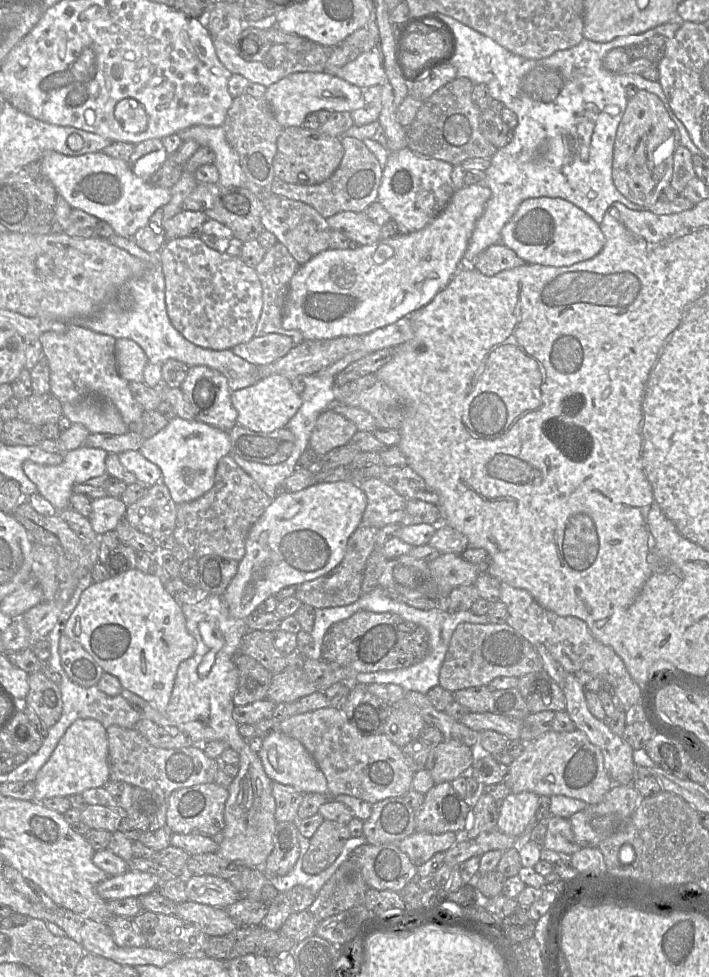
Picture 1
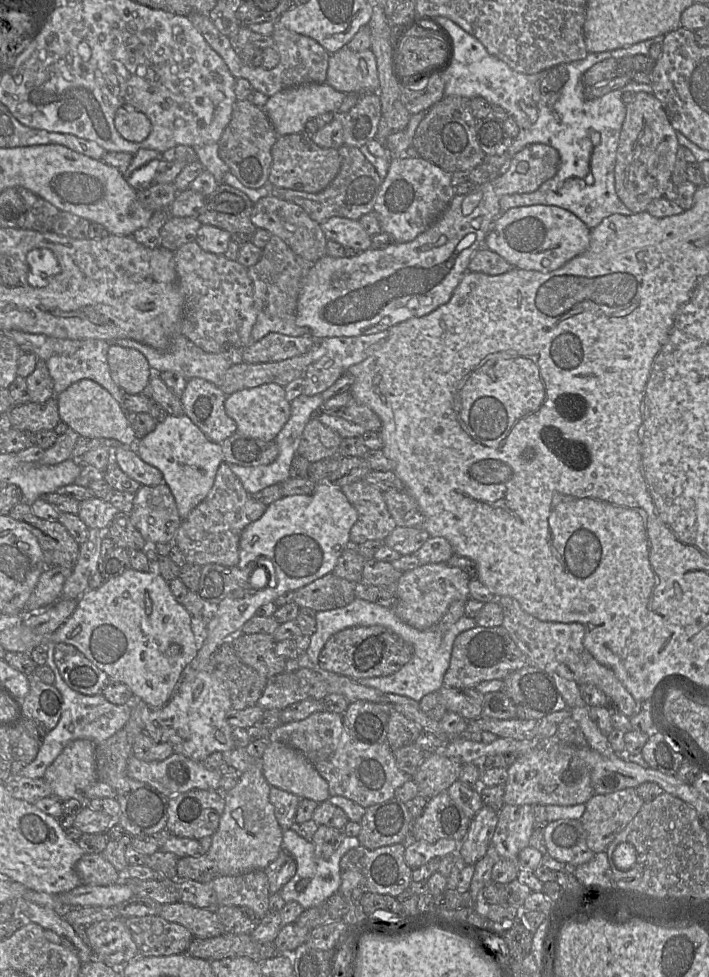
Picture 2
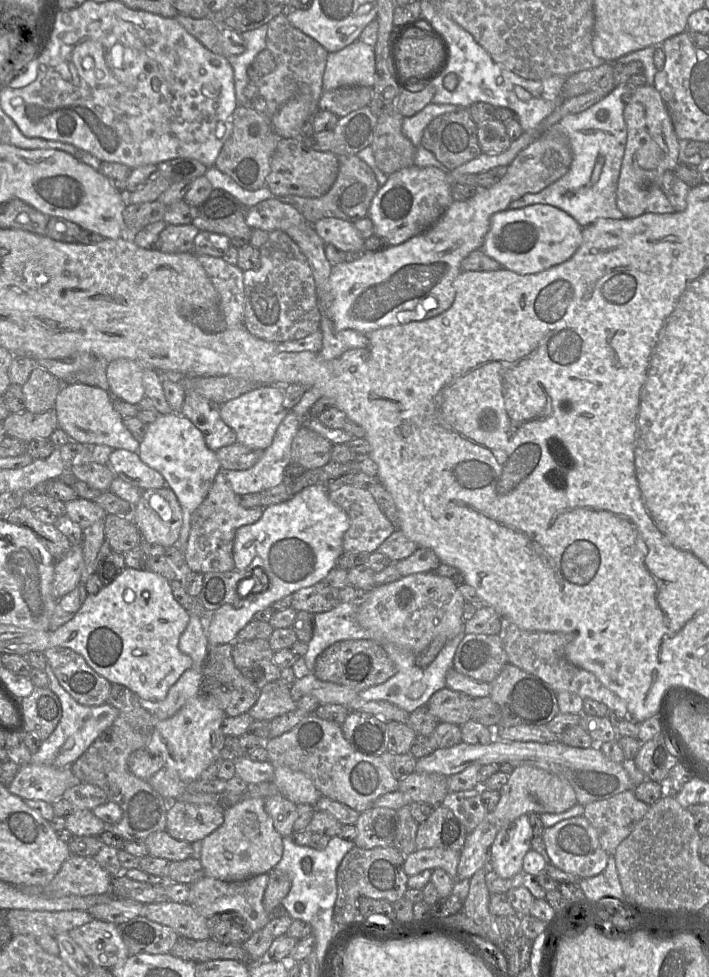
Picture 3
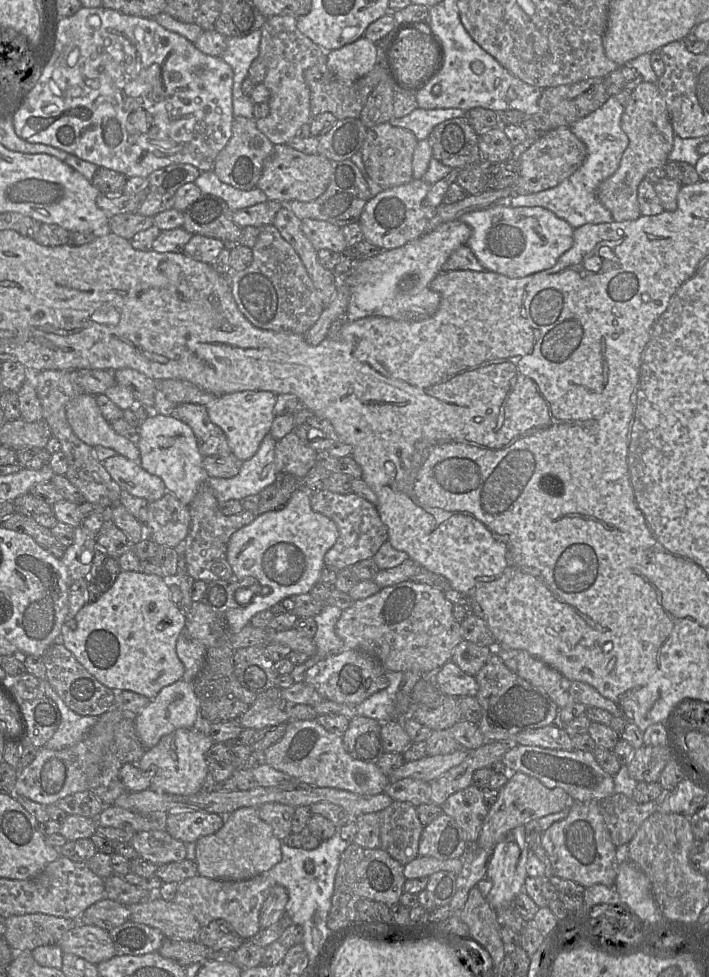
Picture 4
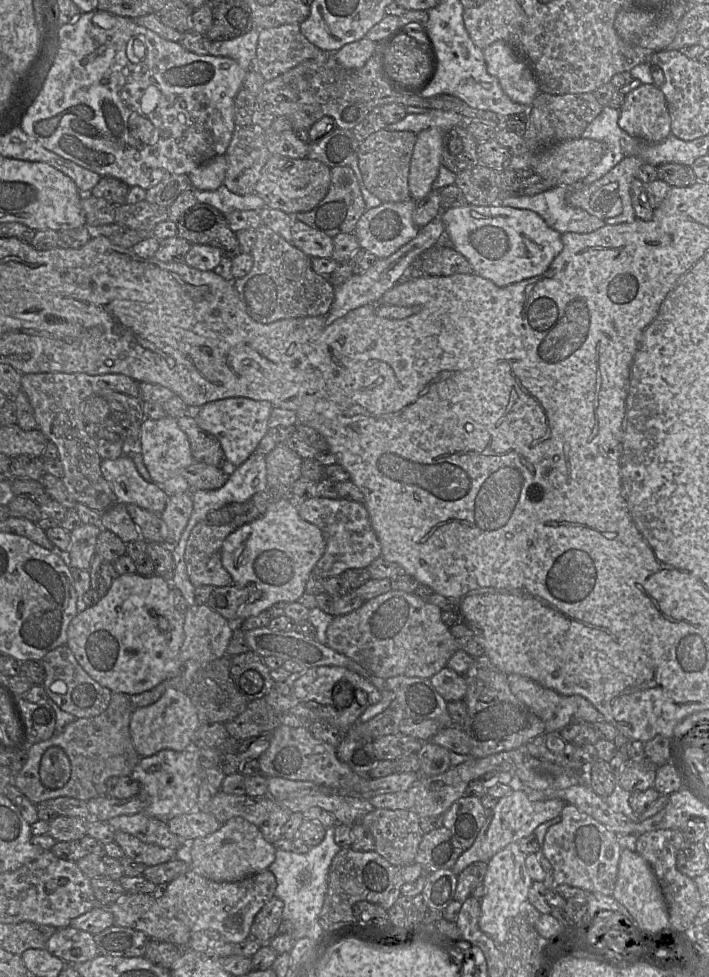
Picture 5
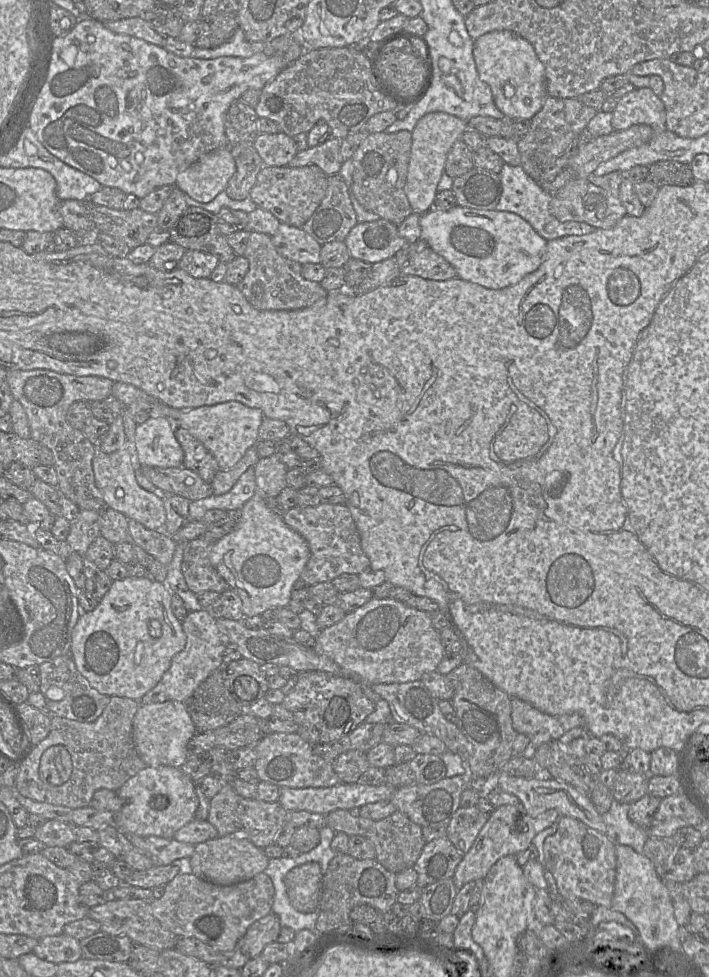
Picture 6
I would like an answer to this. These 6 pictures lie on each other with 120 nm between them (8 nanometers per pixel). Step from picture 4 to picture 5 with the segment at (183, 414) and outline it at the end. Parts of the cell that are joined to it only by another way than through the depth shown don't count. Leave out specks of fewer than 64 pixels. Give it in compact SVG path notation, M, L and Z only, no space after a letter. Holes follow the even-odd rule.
M193 411L179 417L177 422L180 429L188 436L194 462L227 467L220 442L198 426Z

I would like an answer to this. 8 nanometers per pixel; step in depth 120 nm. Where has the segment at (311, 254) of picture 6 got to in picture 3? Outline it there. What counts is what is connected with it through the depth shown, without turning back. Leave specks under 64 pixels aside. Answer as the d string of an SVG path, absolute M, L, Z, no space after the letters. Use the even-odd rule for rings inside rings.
M322 218L312 224L325 244L332 244L343 252L362 250L365 239L353 223L339 218Z

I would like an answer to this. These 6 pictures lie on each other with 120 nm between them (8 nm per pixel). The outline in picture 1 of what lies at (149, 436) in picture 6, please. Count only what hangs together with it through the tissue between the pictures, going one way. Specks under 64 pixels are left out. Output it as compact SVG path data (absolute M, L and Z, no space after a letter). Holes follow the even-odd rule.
M175 417L170 419L167 425L157 434L143 440L139 452L160 468L162 473L161 483L168 488L172 500L179 505L198 499L213 487L217 464L221 458L231 454L231 443L229 432L196 420L189 421Z

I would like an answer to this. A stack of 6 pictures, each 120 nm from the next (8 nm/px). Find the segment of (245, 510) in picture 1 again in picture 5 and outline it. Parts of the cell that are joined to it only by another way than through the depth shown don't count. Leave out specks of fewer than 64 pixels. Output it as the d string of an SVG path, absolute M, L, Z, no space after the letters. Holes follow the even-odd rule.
M198 522L188 538L184 559L187 573L196 588L203 585L224 587L233 584L233 579L223 567L221 550L224 540L236 527L233 524L211 525Z

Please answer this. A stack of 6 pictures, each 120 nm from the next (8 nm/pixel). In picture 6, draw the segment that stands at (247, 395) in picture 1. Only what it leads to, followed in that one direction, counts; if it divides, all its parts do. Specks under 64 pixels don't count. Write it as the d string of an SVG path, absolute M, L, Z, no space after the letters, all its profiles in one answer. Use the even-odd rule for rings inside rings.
M138 400L126 406L135 413L144 410L151 417L167 417L177 426L187 429L213 454L220 470L234 467L251 447L259 441L259 427L264 414L259 408L246 406L238 401L228 401L214 405L204 405L191 409L176 409L160 401Z

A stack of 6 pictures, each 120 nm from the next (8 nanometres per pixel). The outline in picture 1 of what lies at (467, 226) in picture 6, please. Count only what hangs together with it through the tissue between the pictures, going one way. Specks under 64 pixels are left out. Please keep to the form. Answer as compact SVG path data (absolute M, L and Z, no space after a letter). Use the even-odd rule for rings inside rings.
M537 197L524 200L501 230L500 242L512 249L526 264L565 267L589 260L603 249L606 238L597 222L581 208L562 198Z

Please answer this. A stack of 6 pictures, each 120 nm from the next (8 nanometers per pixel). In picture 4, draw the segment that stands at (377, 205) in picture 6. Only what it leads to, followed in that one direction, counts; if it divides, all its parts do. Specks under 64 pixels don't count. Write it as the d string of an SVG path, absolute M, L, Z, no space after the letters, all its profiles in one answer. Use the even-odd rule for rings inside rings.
M385 122L368 129L361 148L364 166L369 177L383 190L407 184L413 180L412 160L418 140L408 130Z

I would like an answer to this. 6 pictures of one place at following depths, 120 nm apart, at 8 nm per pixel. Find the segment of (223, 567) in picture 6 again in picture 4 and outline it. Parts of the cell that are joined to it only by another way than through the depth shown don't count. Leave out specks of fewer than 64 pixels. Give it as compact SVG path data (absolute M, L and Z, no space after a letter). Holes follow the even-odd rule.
M300 488L285 507L257 516L253 522L232 534L227 547L227 560L234 577L253 577L258 585L269 587L271 592L261 595L260 591L253 595L250 604L227 610L223 618L229 634L240 632L258 612L270 610L285 598L309 593L319 582L325 567L324 557L336 543L339 532L331 519L312 510L311 495L305 488Z

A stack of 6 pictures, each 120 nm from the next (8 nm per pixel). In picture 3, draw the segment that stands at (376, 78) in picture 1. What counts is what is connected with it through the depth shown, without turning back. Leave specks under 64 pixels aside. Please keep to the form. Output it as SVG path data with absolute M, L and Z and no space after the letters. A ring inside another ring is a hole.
M356 40L340 51L328 53L322 80L324 91L350 86L372 88L376 81L374 47Z

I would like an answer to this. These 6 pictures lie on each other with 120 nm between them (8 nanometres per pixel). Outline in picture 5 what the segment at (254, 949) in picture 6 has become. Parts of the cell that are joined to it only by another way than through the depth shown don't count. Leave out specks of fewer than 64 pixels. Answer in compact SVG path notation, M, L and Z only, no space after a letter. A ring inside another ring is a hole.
M272 897L258 912L250 930L250 937L258 940L261 945L269 944L269 941L277 935L282 921L284 904L277 897Z

